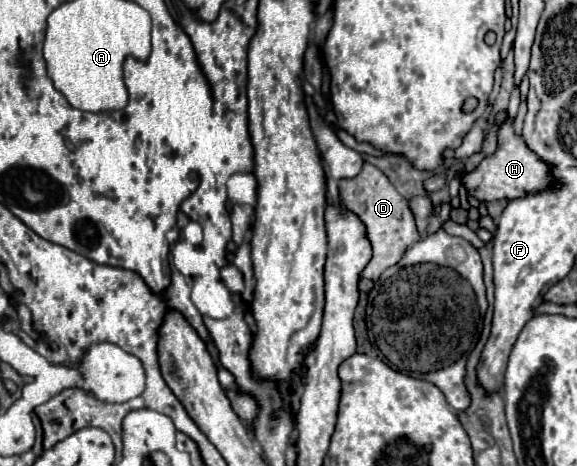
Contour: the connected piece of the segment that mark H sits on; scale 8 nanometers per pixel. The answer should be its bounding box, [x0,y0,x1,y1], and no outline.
[461,122,551,202]

